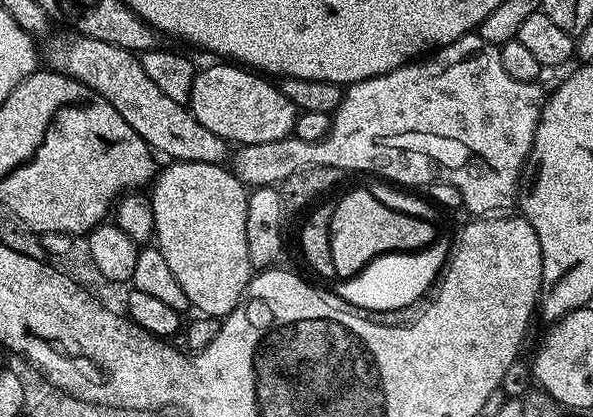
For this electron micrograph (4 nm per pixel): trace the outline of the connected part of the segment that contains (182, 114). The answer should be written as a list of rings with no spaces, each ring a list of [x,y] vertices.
[[[73,31],[62,32],[66,33],[58,33],[55,37],[45,38],[47,39],[46,53],[44,49],[45,64],[54,72],[76,79],[92,91],[99,93],[104,99],[108,99],[108,103],[112,103],[112,107],[116,107],[116,111],[124,115],[124,123],[128,123],[128,127],[132,127],[136,135],[143,137],[155,154],[163,153],[164,156],[170,157],[166,159],[174,161],[195,161],[213,165],[223,164],[231,156],[231,146],[225,139],[208,131],[208,127],[203,127],[200,119],[193,117],[186,105],[176,103],[176,99],[168,99],[168,95],[164,95],[164,91],[160,91],[160,87],[156,87],[156,83],[148,79],[148,71],[144,71],[139,54],[129,53],[124,47],[116,47],[112,43],[104,43],[104,39],[92,39],[88,35]]]

